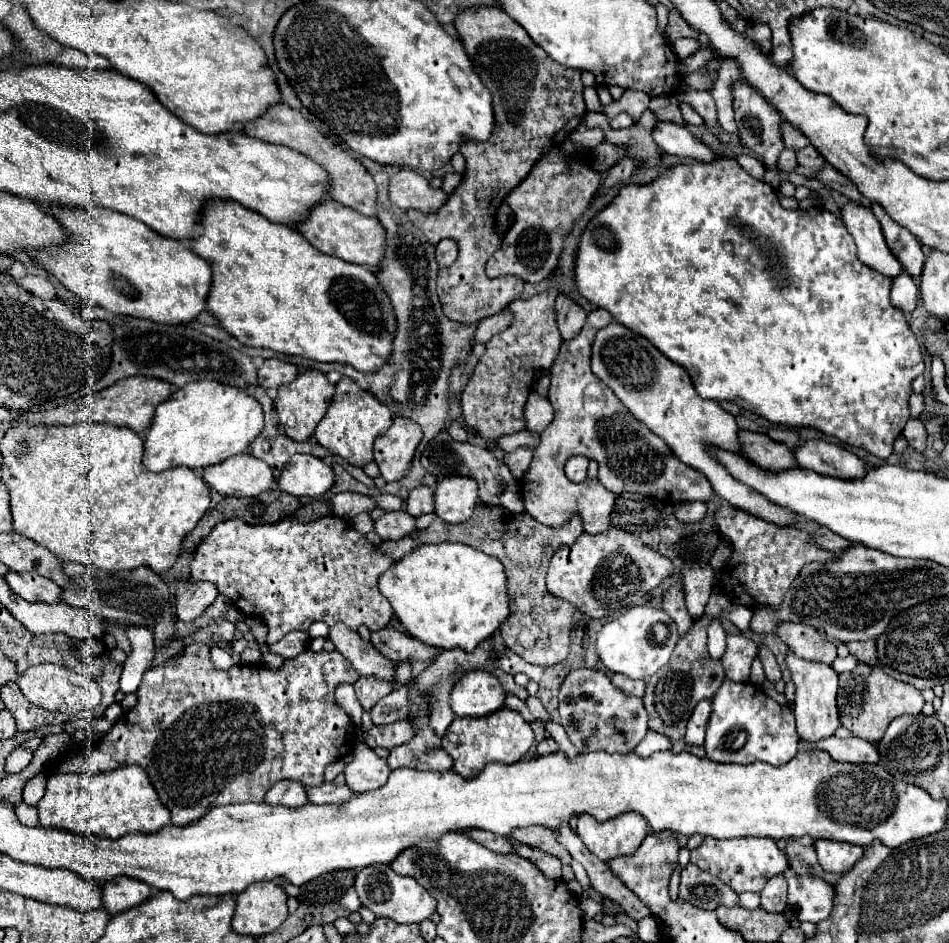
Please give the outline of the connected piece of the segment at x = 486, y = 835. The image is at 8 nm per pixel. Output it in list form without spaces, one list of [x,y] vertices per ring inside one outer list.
[[[467,830],[465,832],[467,836],[471,836],[473,840],[477,840],[479,844],[483,844],[485,848],[493,850],[493,852],[499,852],[499,854],[513,854],[515,848],[509,840],[509,836],[493,836],[491,832],[485,832],[485,830]]]

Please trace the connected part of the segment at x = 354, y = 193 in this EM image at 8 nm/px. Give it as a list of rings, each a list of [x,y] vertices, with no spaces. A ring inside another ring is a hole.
[[[275,104],[271,106],[271,110],[251,122],[245,124],[245,134],[259,138],[263,142],[269,144],[279,144],[279,146],[287,146],[291,150],[297,150],[309,158],[313,158],[315,162],[319,162],[331,176],[331,188],[329,188],[329,196],[337,202],[341,202],[343,206],[349,206],[365,216],[375,216],[377,214],[377,184],[375,180],[371,180],[371,174],[367,168],[363,168],[363,164],[359,160],[355,160],[351,154],[347,154],[337,142],[329,140],[315,124],[311,124],[299,110],[289,108],[287,104]]]

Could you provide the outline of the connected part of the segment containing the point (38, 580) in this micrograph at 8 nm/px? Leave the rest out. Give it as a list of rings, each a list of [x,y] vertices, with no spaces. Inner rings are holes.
[[[9,572],[5,580],[27,602],[61,602],[63,588],[37,572]]]

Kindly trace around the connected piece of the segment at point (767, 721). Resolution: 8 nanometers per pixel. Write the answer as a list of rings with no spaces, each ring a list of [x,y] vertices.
[[[731,680],[721,684],[713,698],[707,724],[707,758],[731,764],[751,764],[761,760],[771,766],[783,766],[797,754],[797,748],[799,736],[795,732],[795,716],[791,708],[777,704],[755,684],[739,684]]]

